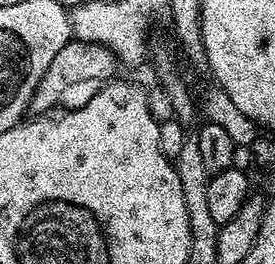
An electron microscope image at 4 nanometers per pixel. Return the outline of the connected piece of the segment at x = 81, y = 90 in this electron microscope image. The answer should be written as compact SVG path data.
M72 40L66 44L60 53L52 58L48 70L38 83L31 100L31 109L50 110L59 103L64 110L73 110L86 105L102 88L103 84L109 83L116 75L116 68L120 64L117 56L111 50L100 44Z

